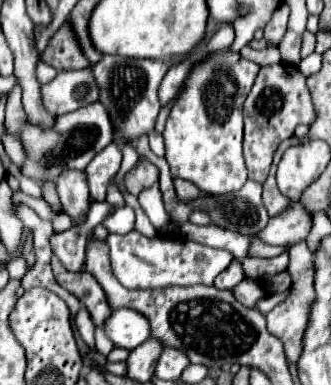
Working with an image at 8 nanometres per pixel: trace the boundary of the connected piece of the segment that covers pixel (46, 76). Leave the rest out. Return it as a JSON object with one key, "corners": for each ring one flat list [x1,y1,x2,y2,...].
{"corners":[[39,60,39,64,37,64,37,78,39,78,39,82,41,82,41,84,47,84,47,82,51,82,55,76,57,76,57,70,55,70,53,66,47,66,47,64,43,64,43,62]]}

